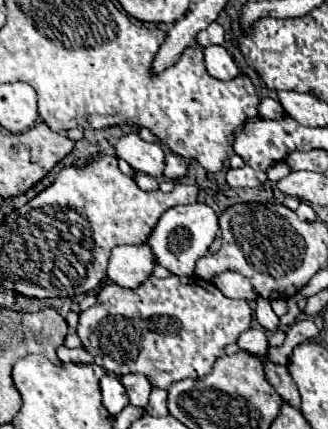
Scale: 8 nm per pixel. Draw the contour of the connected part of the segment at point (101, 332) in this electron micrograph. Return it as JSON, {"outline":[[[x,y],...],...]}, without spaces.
{"outline":[[[169,276],[165,280],[149,278],[139,288],[129,290],[117,284],[105,284],[97,294],[97,304],[79,314],[77,334],[83,346],[95,356],[95,364],[119,376],[127,372],[145,374],[153,386],[169,388],[183,378],[201,378],[211,372],[215,360],[223,356],[227,344],[235,344],[239,334],[249,330],[253,310],[245,300],[231,300],[215,284],[199,276]]]}

